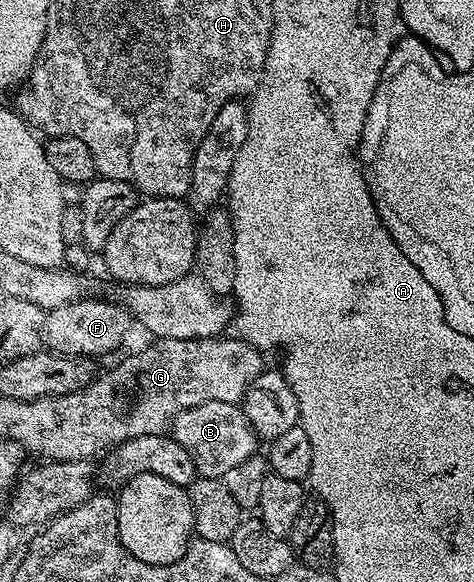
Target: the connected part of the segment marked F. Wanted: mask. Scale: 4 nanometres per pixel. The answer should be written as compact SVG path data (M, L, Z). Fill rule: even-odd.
M87 298L45 312L43 344L62 356L102 359L123 343L128 323L130 325L130 316L120 304Z

